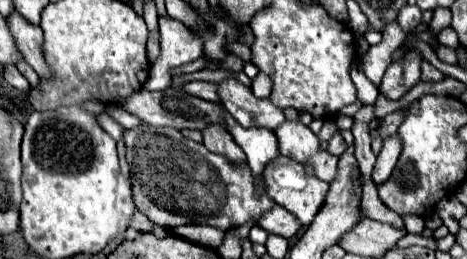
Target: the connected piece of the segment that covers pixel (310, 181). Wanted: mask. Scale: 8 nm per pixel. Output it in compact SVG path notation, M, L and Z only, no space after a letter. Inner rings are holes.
M278 156L274 162L270 162L264 168L262 176L266 180L266 188L268 188L270 198L276 204L284 206L288 212L292 212L302 222L302 226L310 226L310 222L318 214L318 210L324 206L330 186L326 182L318 180L316 176L304 176L304 166L294 162L292 158L286 158L286 156Z

